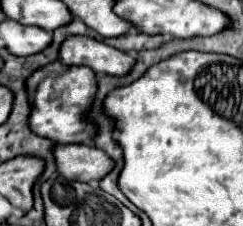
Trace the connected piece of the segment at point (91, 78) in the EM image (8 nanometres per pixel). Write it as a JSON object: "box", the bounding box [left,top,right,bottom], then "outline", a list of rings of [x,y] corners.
{"box":[27,61,97,145],"outline":[[[55,61],[35,71],[35,75],[31,75],[27,85],[29,85],[29,99],[33,95],[33,111],[29,123],[37,135],[57,141],[59,145],[93,141],[93,137],[97,135],[97,125],[83,119],[85,111],[89,111],[89,107],[93,105],[97,93],[97,77],[89,67],[73,67],[73,65],[67,67]]]}

